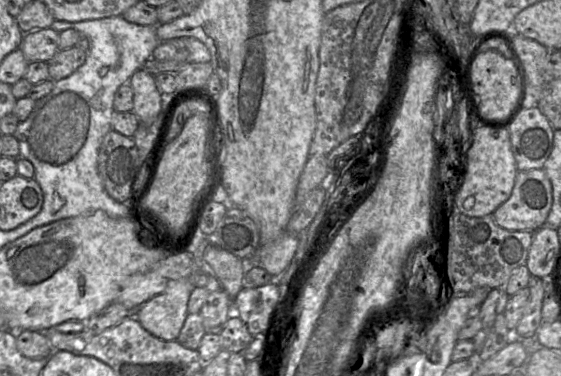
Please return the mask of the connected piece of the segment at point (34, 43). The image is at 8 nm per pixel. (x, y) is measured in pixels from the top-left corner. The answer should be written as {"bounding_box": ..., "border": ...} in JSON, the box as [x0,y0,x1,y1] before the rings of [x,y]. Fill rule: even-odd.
{"bounding_box":[19,27,59,62],"border":[[[50,27],[25,33],[19,49],[28,62],[48,62],[59,50],[59,33]]]}

